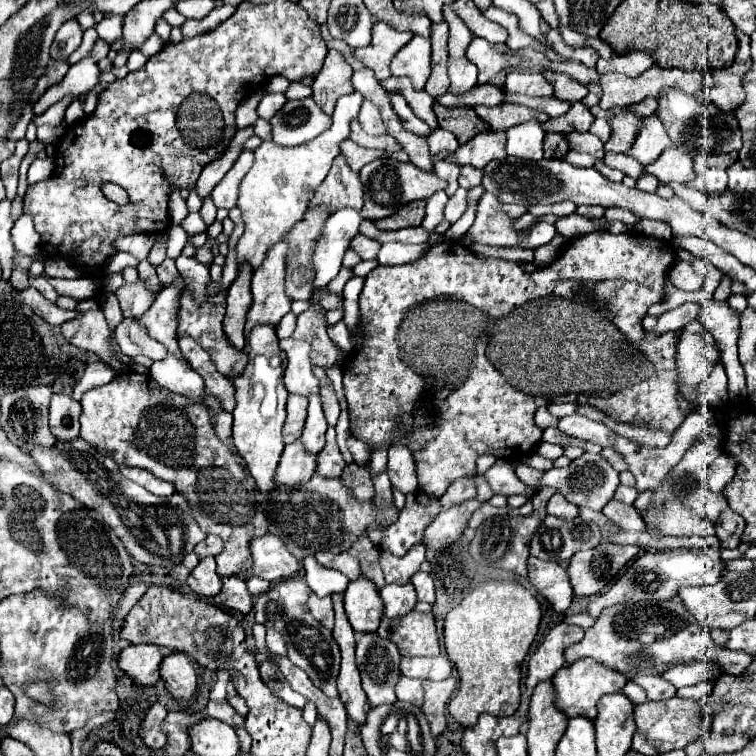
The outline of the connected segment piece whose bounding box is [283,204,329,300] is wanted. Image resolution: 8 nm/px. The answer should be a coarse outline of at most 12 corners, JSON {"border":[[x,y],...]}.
{"border":[[329,206],[309,208],[283,240],[289,244],[287,294],[309,300],[311,254]]}

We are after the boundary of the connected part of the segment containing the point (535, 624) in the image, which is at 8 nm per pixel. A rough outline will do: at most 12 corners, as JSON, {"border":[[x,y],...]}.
{"border":[[487,580],[445,616],[459,680],[451,714],[519,708],[541,606]]}

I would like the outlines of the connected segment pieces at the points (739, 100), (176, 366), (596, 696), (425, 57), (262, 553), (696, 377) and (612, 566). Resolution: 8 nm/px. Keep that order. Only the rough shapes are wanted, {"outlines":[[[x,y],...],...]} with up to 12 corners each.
{"outlines":[[[749,36],[729,68],[711,72],[709,100],[727,112],[743,104],[743,75],[751,68]],[[171,352],[153,362],[151,378],[195,400],[203,378]],[[591,658],[553,678],[555,706],[567,718],[597,718],[601,696],[627,678]],[[413,36],[391,62],[393,76],[423,90],[431,42]],[[251,540],[253,566],[237,578],[281,580],[299,572],[285,544]],[[683,330],[677,346],[681,386],[707,380],[721,350]],[[601,542],[577,552],[569,578],[577,596],[601,592],[639,546]]]}

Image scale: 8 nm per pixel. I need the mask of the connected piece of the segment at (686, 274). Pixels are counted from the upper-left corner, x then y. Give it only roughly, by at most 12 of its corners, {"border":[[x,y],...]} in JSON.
{"border":[[675,260],[669,282],[687,292],[703,286],[691,262]]}

